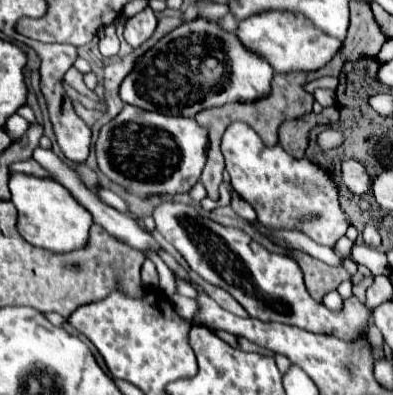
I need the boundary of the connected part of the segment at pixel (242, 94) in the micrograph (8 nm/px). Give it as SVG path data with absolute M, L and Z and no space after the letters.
M198 17L194 21L184 21L172 33L162 37L154 49L136 63L136 69L120 87L120 99L146 111L194 117L208 107L266 97L272 75L272 65L244 49L234 33L224 31L216 21Z

